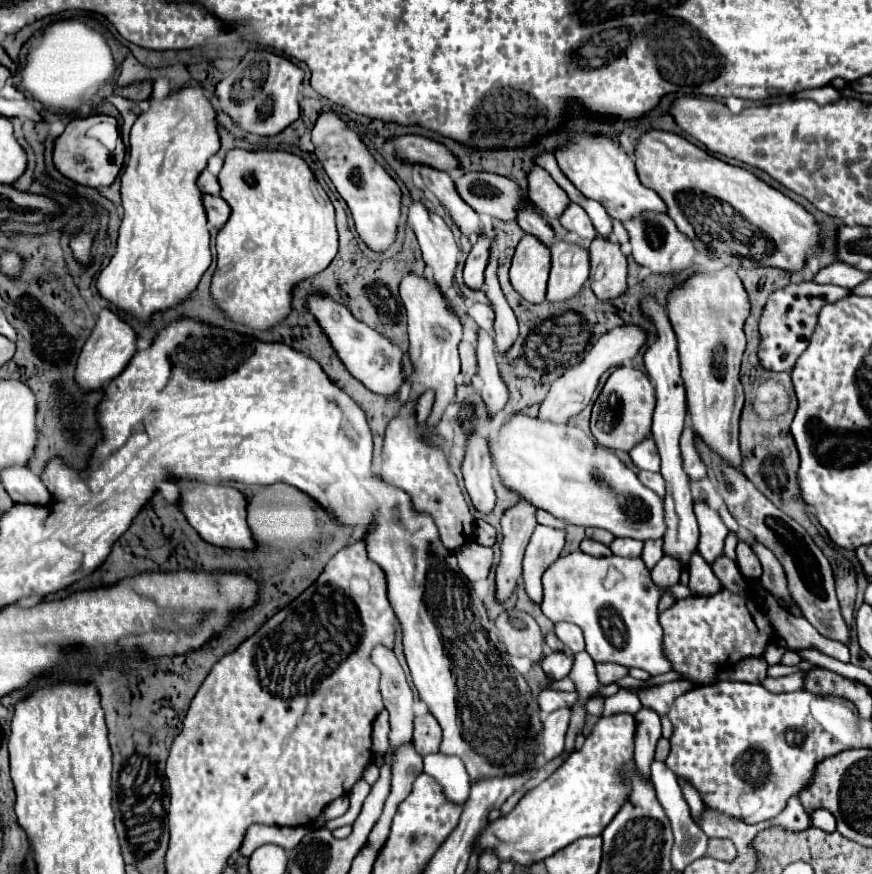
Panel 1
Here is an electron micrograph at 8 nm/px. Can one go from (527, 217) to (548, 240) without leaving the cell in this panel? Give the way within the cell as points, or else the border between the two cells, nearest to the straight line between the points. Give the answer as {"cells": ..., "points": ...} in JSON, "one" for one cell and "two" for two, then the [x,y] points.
{"cells":"one","points":[[546,236]]}

